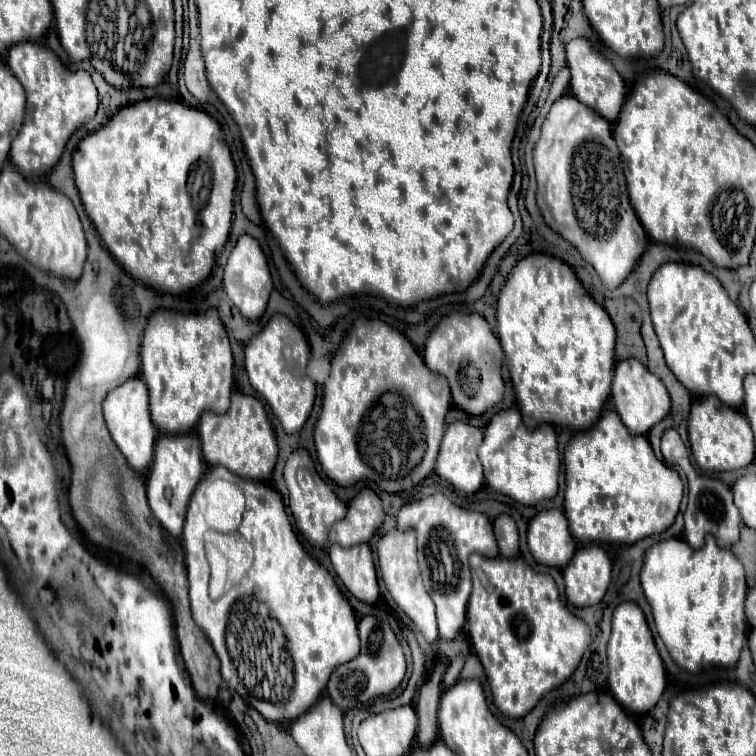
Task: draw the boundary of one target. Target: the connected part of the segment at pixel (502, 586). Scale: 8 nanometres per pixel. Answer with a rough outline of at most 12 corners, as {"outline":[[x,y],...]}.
{"outline":[[471,555],[465,627],[495,705],[573,675],[589,625],[553,577]]}

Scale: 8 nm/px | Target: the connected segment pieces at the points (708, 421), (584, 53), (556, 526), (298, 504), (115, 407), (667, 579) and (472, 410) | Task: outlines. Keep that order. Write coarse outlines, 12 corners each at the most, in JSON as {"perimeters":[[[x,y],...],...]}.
{"perimeters":[[[715,395],[689,413],[689,443],[705,471],[755,459],[747,417]],[[585,37],[567,43],[569,85],[607,121],[623,105],[613,63]],[[561,509],[537,513],[527,543],[535,561],[565,567],[577,545]],[[307,449],[285,465],[291,513],[313,547],[327,545],[347,505],[319,477]],[[141,377],[103,401],[109,433],[135,471],[152,463],[157,429]],[[713,535],[645,553],[659,637],[687,671],[737,665],[743,563]],[[479,313],[443,317],[425,363],[481,415],[503,399],[503,349]]]}

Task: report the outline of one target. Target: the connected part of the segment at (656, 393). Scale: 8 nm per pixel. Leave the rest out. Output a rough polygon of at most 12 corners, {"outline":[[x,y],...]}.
{"outline":[[633,357],[616,364],[611,395],[631,433],[669,413],[663,383]]}

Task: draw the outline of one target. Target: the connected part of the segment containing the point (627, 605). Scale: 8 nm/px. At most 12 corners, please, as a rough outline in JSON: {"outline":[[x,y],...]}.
{"outline":[[637,603],[613,613],[609,689],[629,713],[647,713],[665,669]]}

